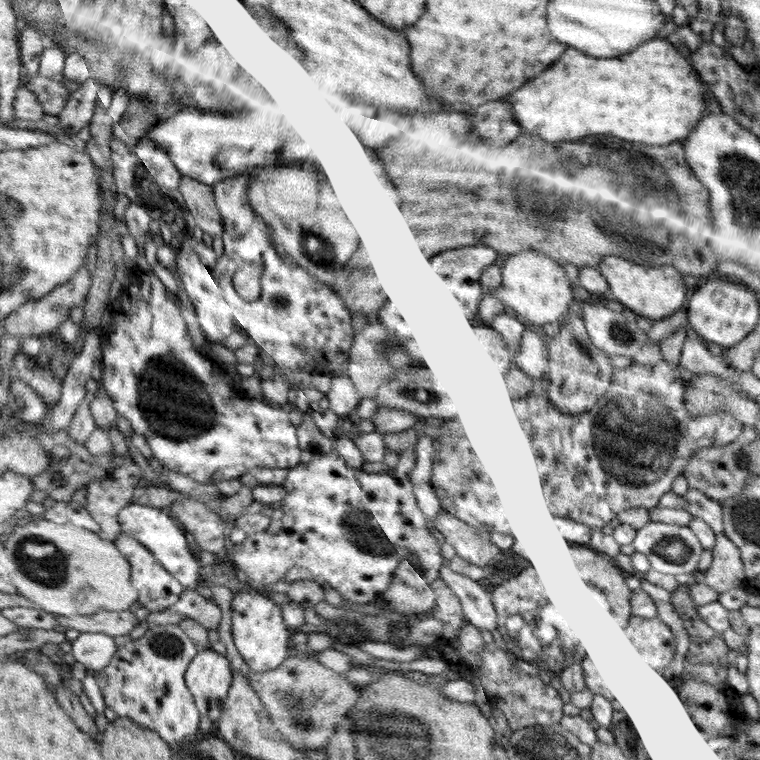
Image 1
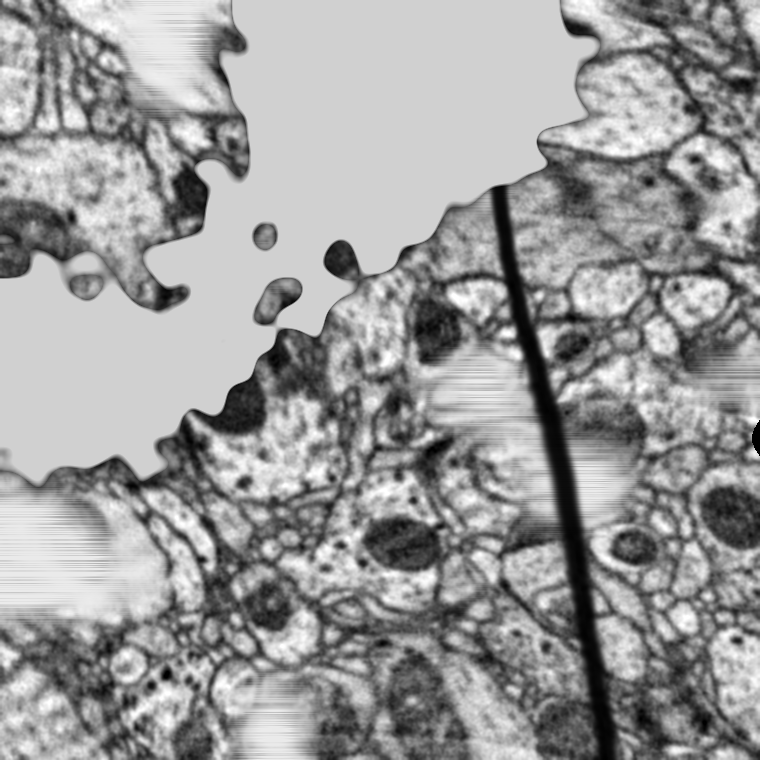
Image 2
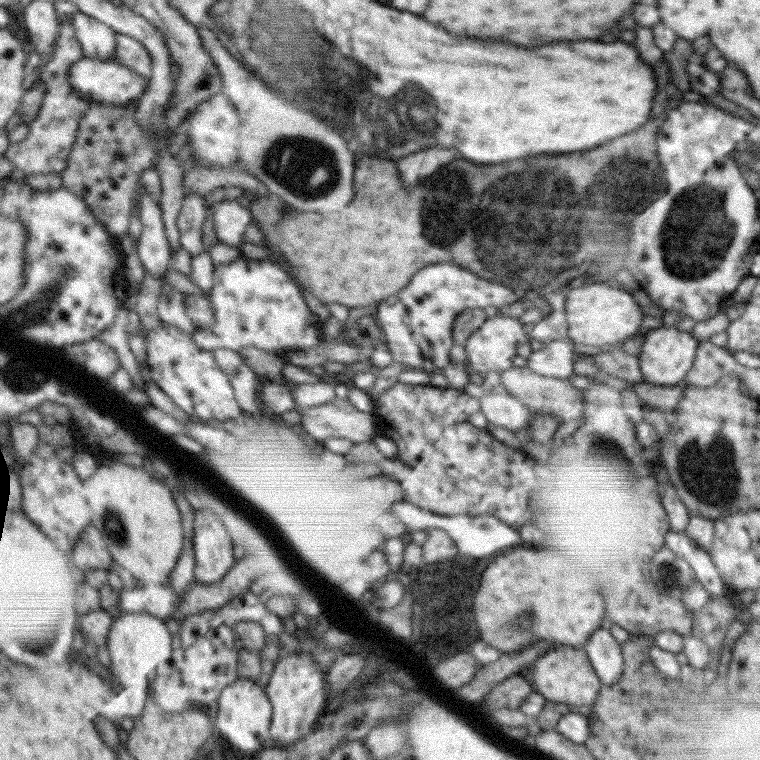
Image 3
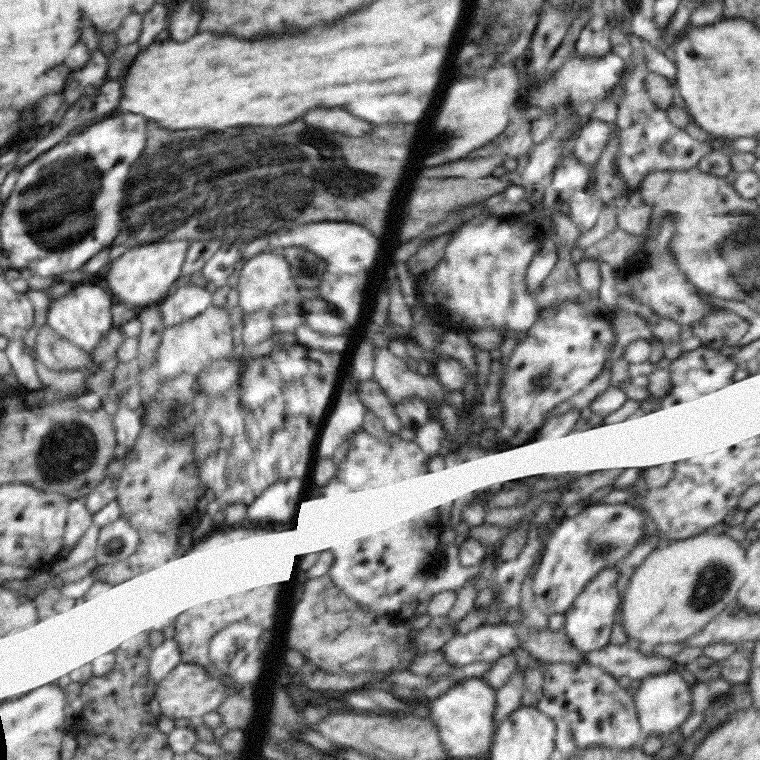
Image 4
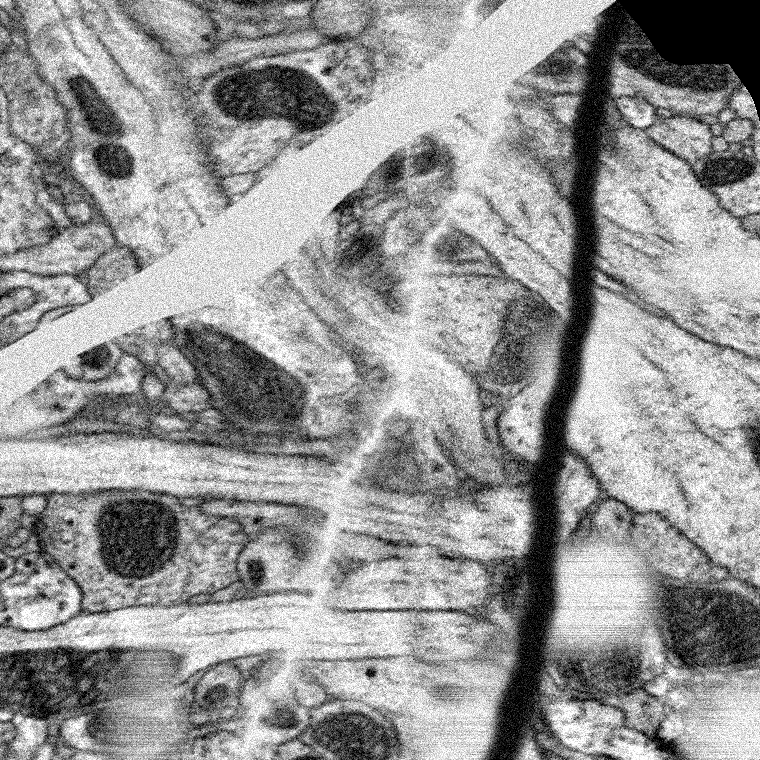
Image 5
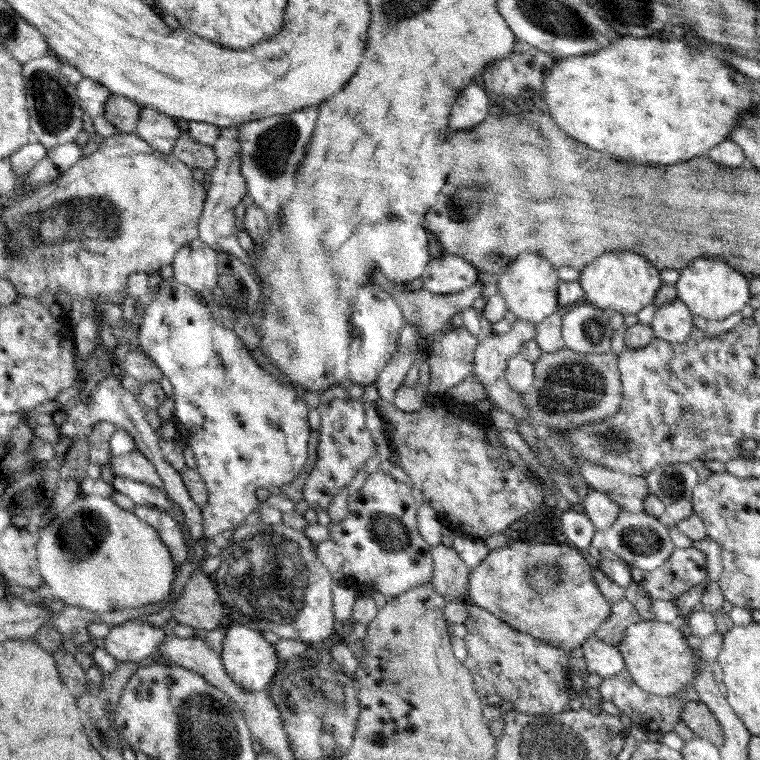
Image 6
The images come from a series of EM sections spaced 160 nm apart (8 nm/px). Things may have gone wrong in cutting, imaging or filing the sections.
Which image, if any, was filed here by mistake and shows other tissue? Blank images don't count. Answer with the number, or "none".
5

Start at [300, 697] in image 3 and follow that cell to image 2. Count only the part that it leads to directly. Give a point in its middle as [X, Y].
[286, 626]

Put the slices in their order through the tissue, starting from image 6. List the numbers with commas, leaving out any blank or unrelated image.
6, 2, 1, 4, 3

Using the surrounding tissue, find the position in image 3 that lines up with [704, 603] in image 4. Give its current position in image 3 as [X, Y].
[116, 528]

